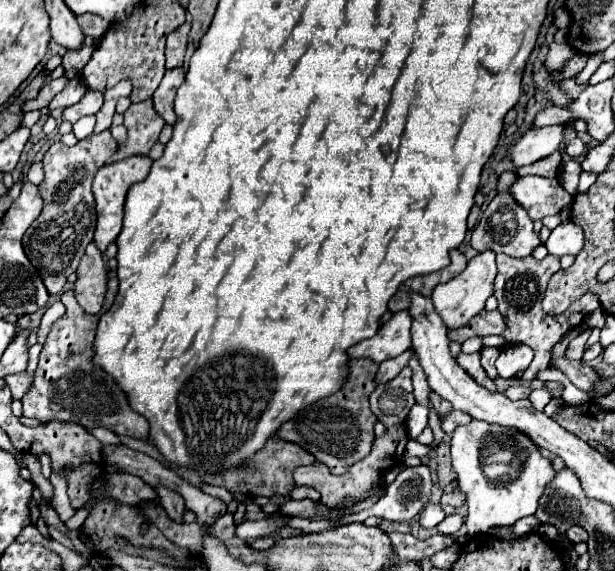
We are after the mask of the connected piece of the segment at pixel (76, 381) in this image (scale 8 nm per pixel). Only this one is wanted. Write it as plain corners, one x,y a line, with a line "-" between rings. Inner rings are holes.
73,290
61,294
61,302
67,312
53,322
51,332
39,354
39,366
31,390
23,396
25,418
37,418
41,422
75,422
85,428
107,428
117,436
131,436
139,440
149,438
149,424
143,416
131,410
125,392
115,384
107,372
93,364
93,340
99,324
99,314
87,314
75,300

